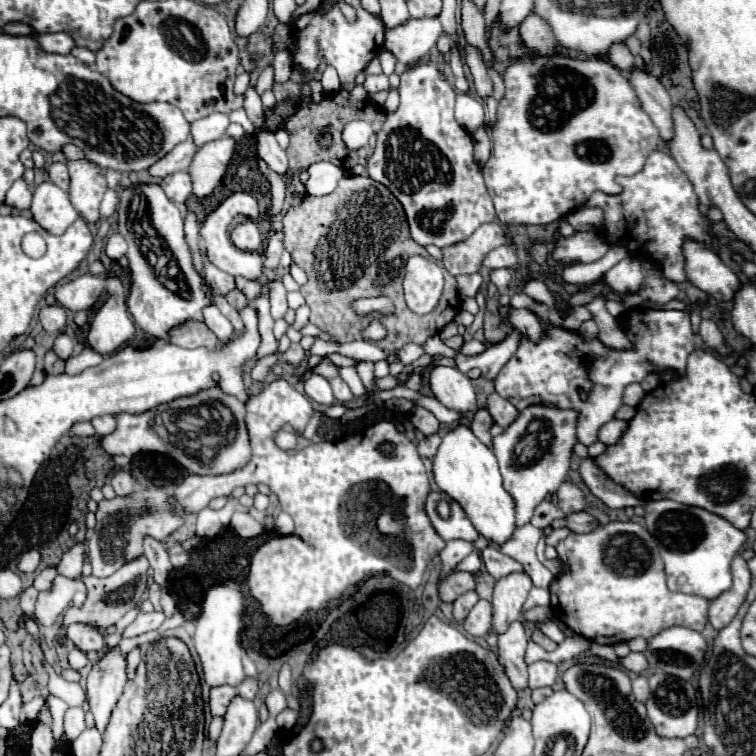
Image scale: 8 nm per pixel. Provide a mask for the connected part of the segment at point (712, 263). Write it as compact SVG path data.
M685 240L683 256L685 274L693 286L711 294L719 302L733 300L741 280L737 272L733 272L713 248L701 244L699 240Z

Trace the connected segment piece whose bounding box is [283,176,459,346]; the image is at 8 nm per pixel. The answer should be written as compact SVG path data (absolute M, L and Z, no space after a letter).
M347 176L339 180L339 186L335 188L335 192L327 196L305 194L283 216L283 244L285 244L285 250L291 254L293 262L301 266L309 276L309 282L301 286L301 294L305 296L307 306L311 308L311 322L327 330L337 342L349 342L349 334L361 334L367 328L369 318L359 318L349 306L353 300L363 298L363 296L389 294L395 300L395 314L391 318L381 318L381 324L387 328L385 342L389 346L403 346L407 342L423 344L429 336L437 334L445 324L449 324L449 320L457 316L457 306L453 306L451 302L459 302L459 292L455 286L457 282L449 272L447 272L441 304L431 314L417 316L407 308L403 292L401 292L405 262L409 260L409 256L415 256L415 254L427 256L427 250L411 238L401 202L389 192L389 188L371 180L369 176Z

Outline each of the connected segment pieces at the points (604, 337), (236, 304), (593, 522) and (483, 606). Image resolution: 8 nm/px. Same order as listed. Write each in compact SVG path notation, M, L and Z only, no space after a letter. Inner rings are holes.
M595 298L591 304L587 304L587 308L595 314L595 322L599 326L599 340L609 346L609 348L633 348L633 344L629 344L629 338L625 336L625 332L617 326L615 318L605 310L605 298Z
M237 288L227 294L227 302L229 302L233 308L237 308L237 310L243 310L243 308L249 304L249 300L245 298L245 294L239 294Z
M587 512L569 514L565 520L567 520L567 528L573 530L573 532L593 532L593 528L599 528L597 518L593 518Z
M479 600L473 606L473 610L469 612L469 616L465 618L463 628L465 628L465 632L469 632L475 638L487 636L489 628L491 628L491 602Z

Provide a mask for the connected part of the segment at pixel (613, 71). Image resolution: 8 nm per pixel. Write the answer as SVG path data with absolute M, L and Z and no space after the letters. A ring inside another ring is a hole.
M523 56L511 62L511 66L505 72L505 98L499 102L497 108L497 122L493 126L493 130L489 130L489 138L491 138L491 156L483 166L483 176L487 182L487 190L493 198L495 204L495 212L497 218L501 220L501 224L505 226L517 226L517 224L549 224L553 220L563 218L565 214L585 206L587 198L593 192L605 192L605 194L621 194L621 186L615 182L617 176L633 176L637 172L641 172L641 168L645 166L647 156L659 146L661 136L655 128L655 124L649 120L649 116L643 112L641 102L637 100L637 94L633 92L633 86L629 84L627 76L617 70L611 62L607 62L605 58L589 58L589 60L575 60L575 58L565 58L565 56L555 56L555 58L531 58L531 56Z

